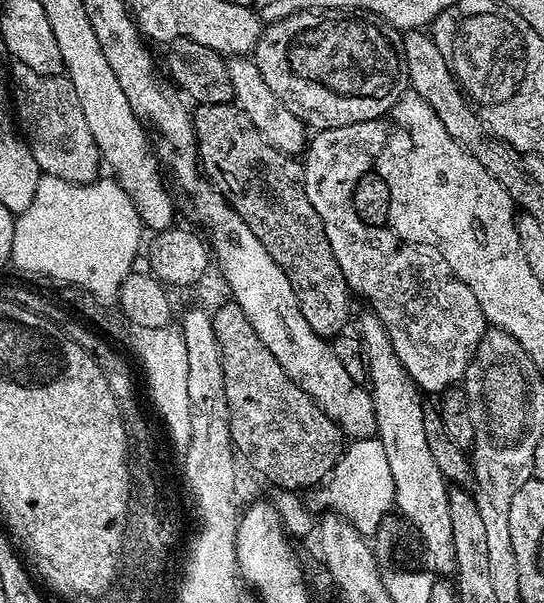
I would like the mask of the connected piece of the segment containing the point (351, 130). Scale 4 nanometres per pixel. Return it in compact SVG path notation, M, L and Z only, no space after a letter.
M382 120L362 121L349 123L345 127L318 130L310 138L301 161L305 195L309 195L309 203L313 203L313 211L317 211L321 227L325 227L325 239L329 239L329 247L333 247L333 255L337 255L337 263L348 288L356 296L363 295L370 303L370 310L381 319L393 349L411 381L422 392L429 391L437 395L462 380L480 339L486 333L487 320L473 291L455 277L455 273L443 262L443 256L437 250L402 241L389 227L367 226L358 218L353 205L354 189L362 176L374 170L375 160L378 159L383 144L387 142L389 129L383 124Z

